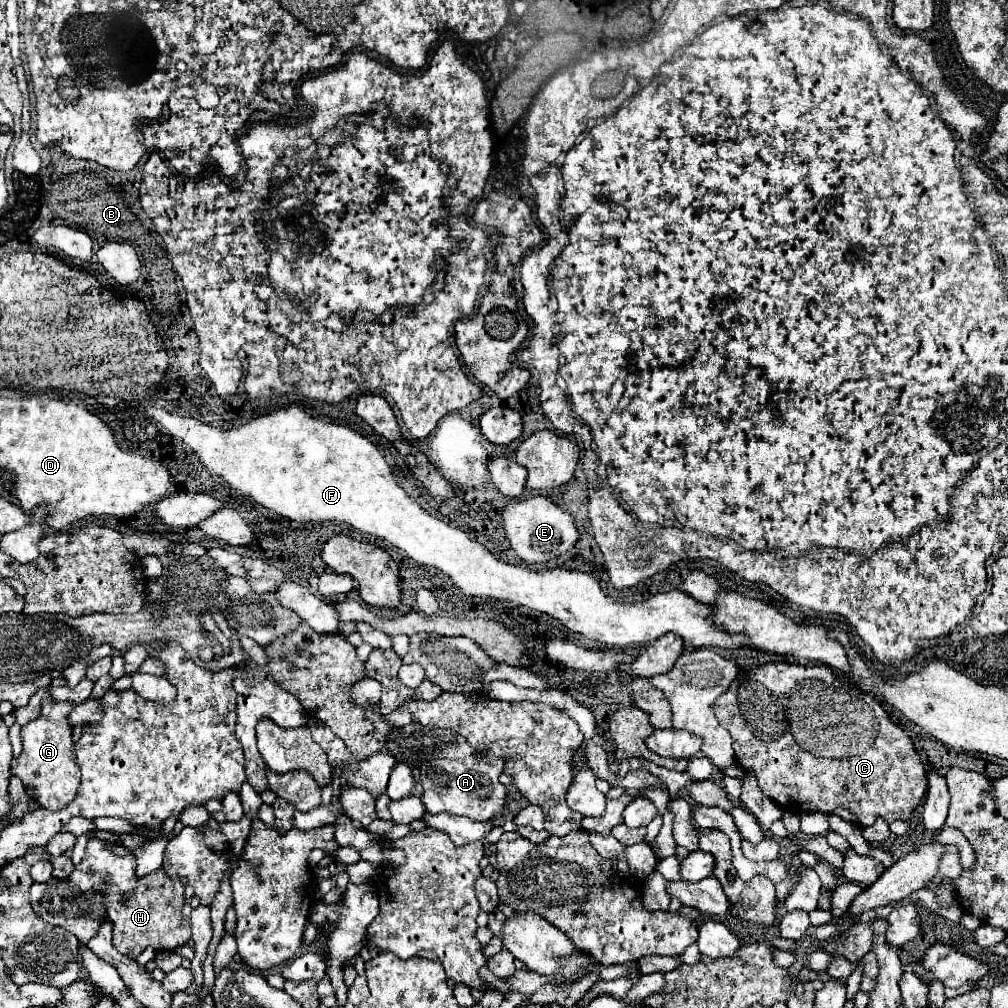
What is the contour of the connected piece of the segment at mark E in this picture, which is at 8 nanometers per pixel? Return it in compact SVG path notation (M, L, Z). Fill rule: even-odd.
M534 495L526 501L518 501L518 503L510 503L504 509L504 539L498 541L498 547L490 547L490 551L512 565L542 565L548 563L552 559L556 559L558 555L566 553L568 549L572 549L578 539L580 533L574 525L574 519L568 511L564 511L558 503L554 503L552 499L544 497L544 495ZM514 505L518 505L518 511L514 509Z

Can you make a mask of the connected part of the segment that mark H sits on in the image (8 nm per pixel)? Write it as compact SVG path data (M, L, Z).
M90 837L86 855L80 865L74 867L70 881L80 891L102 893L108 921L114 927L112 943L122 955L136 959L146 947L156 951L174 951L190 941L190 923L182 917L184 883L180 879L170 879L162 867L148 877L138 877L136 857L124 847Z

